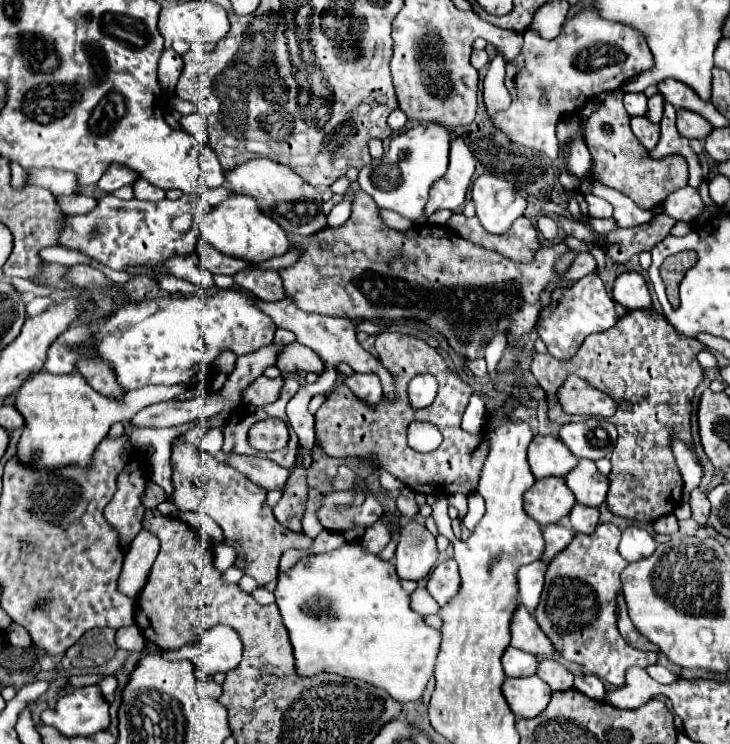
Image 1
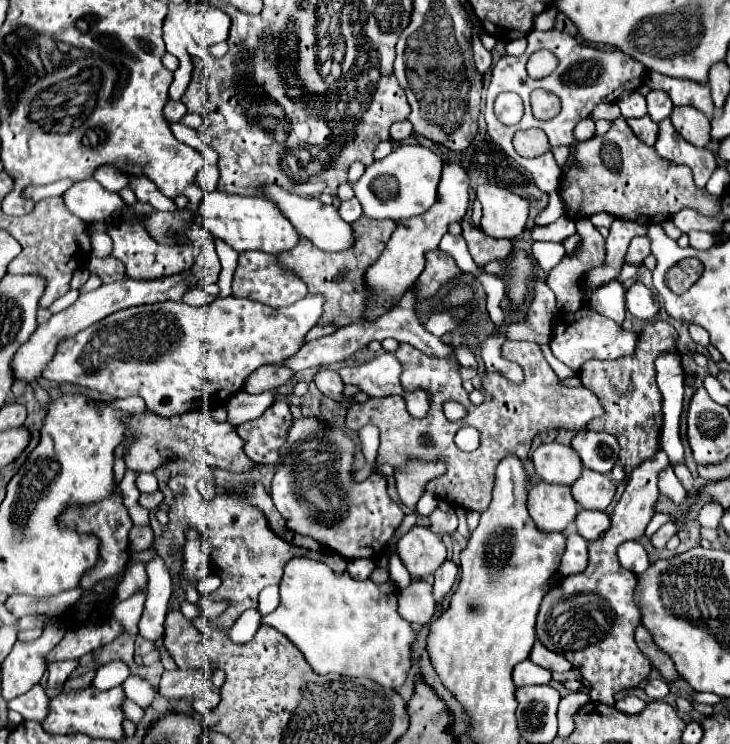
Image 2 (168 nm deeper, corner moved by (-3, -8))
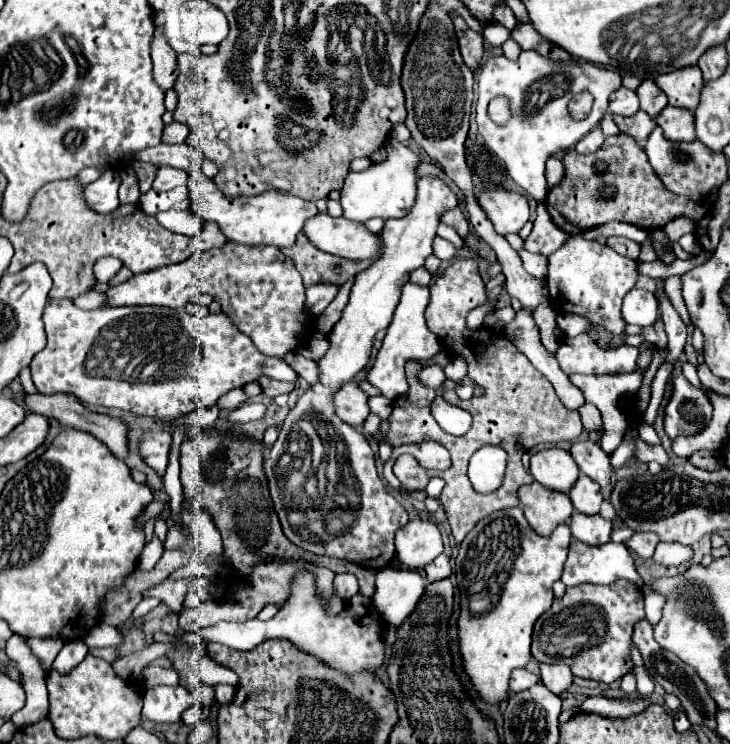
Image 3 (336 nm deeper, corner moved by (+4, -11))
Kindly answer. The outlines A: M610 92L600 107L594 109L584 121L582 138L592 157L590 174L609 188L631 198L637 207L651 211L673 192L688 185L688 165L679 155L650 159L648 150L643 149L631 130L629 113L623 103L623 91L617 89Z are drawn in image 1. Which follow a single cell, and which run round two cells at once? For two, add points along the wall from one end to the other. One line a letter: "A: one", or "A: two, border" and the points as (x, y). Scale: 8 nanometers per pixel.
A: one

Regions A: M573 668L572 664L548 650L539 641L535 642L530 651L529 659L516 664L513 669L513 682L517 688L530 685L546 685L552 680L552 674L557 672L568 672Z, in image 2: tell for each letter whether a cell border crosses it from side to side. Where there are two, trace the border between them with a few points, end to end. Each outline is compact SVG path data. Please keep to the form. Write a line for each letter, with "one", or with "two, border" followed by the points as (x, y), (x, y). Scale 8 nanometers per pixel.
A: two, border (528, 659), (531, 659), (552, 673)

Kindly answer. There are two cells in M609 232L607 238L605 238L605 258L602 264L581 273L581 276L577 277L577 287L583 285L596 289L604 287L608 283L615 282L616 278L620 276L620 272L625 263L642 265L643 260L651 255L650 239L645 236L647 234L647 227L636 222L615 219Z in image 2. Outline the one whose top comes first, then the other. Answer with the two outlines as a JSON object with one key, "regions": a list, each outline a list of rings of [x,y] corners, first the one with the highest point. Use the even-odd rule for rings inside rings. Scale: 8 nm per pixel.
{"regions":[[[[615,219],[605,238],[605,258],[601,265],[587,269],[577,277],[577,287],[583,285],[601,288],[615,282],[626,263],[625,254],[630,241],[636,236],[647,234],[647,227],[624,219]]],[[[636,236],[632,238],[625,254],[627,264],[642,265],[643,260],[651,255],[650,239],[644,236]]]]}

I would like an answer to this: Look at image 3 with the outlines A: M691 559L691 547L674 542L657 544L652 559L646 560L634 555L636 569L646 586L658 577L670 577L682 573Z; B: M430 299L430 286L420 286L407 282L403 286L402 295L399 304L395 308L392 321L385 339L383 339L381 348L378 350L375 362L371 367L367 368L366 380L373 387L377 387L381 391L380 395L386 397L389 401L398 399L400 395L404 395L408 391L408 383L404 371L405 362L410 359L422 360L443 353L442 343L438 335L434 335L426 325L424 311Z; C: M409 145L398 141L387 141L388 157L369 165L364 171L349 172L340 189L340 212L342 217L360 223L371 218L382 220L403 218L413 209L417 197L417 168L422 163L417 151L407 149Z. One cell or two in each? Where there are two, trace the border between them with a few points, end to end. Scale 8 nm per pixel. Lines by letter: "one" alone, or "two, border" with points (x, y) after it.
A: two, border (652, 559), (666, 565), (686, 564)
B: one
C: one

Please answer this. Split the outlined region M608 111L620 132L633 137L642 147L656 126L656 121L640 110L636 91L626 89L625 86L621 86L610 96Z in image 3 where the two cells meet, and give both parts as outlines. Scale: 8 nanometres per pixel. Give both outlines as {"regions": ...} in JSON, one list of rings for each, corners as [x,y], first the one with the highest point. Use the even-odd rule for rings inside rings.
{"regions":[[[[621,86],[610,96],[608,111],[612,115],[623,117],[634,115],[637,111],[640,111],[640,101],[636,91]]],[[[643,110],[637,111],[637,113],[628,117],[619,115],[612,115],[612,117],[620,132],[633,137],[642,147],[656,126],[656,121],[651,119],[651,116],[647,115]]]]}

